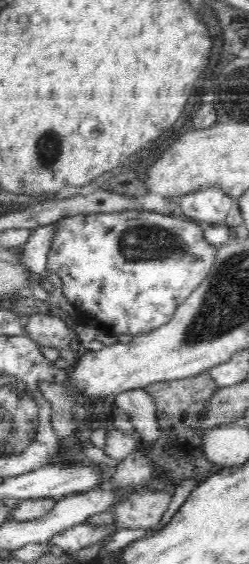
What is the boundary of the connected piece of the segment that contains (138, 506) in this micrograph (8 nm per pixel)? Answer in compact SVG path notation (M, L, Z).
M139 490L127 496L111 511L117 529L153 531L161 523L163 513L167 513L172 493Z

